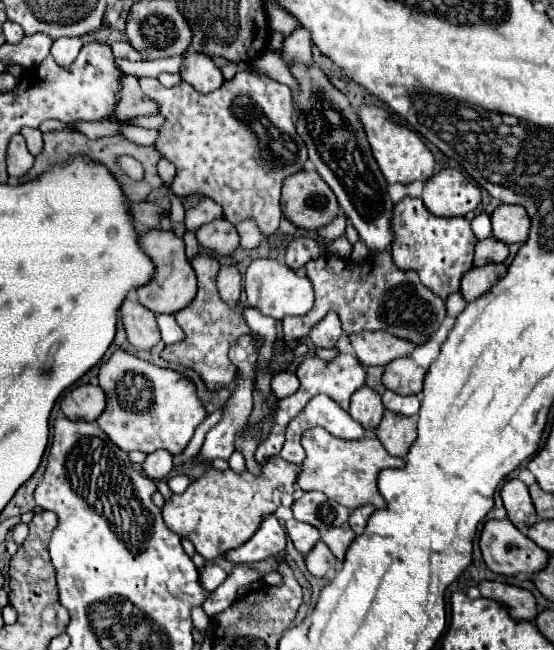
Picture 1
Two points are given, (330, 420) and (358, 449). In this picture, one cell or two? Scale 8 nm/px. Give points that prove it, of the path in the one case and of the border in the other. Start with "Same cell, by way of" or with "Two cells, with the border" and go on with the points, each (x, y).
Two cells, with the border (300, 446), (303, 432), (315, 426), (322, 426), (333, 436), (345, 440), (360, 440), (364, 437)

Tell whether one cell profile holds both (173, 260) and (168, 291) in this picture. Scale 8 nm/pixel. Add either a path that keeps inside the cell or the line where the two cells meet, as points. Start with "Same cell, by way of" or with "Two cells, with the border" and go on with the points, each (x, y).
Same cell, by way of (176, 275)

